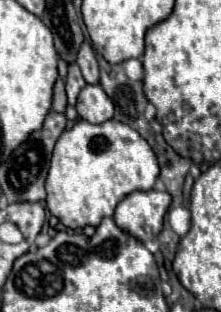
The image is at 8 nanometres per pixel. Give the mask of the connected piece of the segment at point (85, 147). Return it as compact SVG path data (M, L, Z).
M84 119L76 121L70 129L64 129L56 139L56 147L50 159L50 171L46 177L46 207L58 217L66 227L78 229L86 225L100 225L104 217L112 217L120 199L134 191L148 191L158 179L158 161L152 147L142 139L138 131L120 121L104 121L100 125L88 123Z

